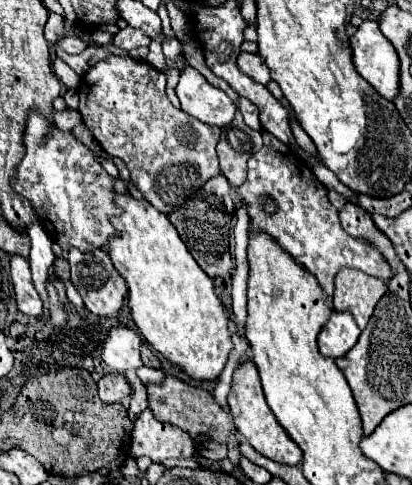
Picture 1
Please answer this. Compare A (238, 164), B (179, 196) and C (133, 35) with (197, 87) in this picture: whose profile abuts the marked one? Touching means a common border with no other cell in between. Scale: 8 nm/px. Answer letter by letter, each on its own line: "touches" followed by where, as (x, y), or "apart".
A: touches (228, 122)
B: touches (197, 119)
C: apart

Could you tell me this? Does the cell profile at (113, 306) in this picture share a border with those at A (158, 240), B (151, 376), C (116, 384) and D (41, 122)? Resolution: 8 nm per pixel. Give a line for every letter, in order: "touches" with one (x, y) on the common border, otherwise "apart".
A: touches (120, 275)
B: apart
C: apart
D: touches (86, 252)

